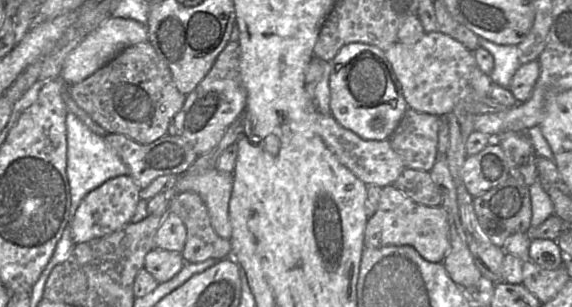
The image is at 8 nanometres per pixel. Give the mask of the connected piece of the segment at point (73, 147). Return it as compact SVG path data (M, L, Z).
M69 112L66 117L67 132L67 177L70 186L71 205L69 223L72 234L72 221L77 208L83 198L105 181L128 175L129 169L119 156L107 145L104 137L92 132L74 113Z

